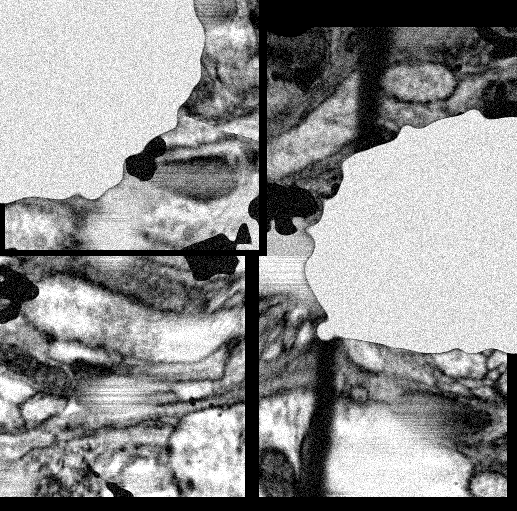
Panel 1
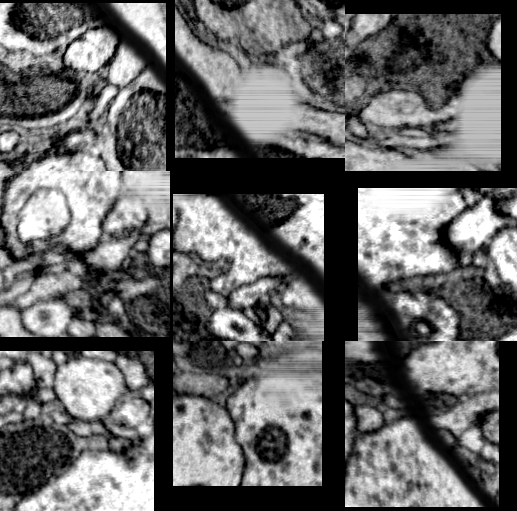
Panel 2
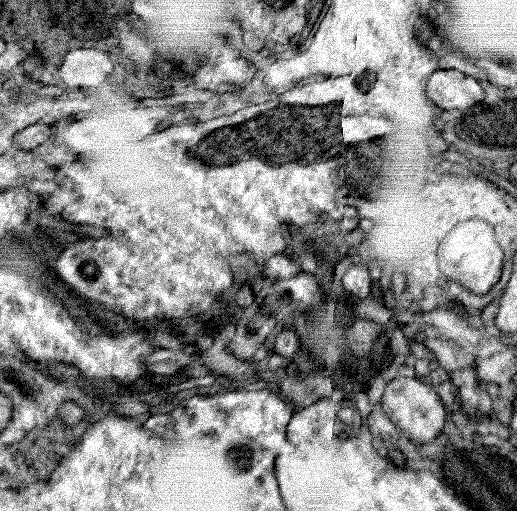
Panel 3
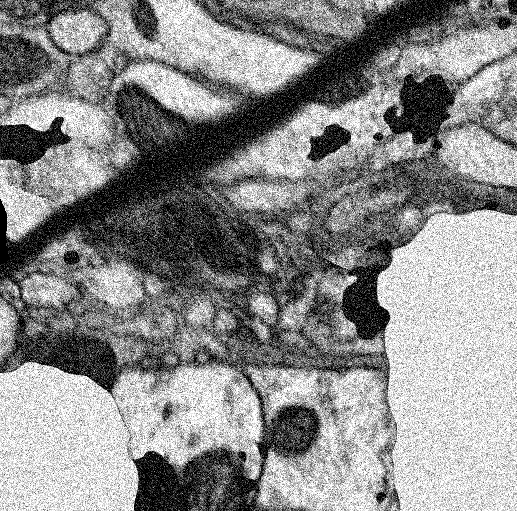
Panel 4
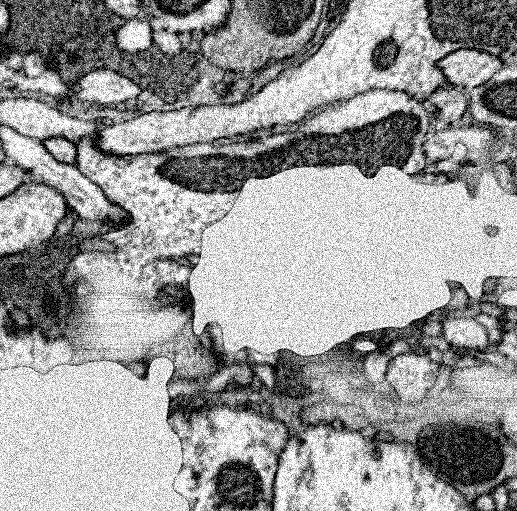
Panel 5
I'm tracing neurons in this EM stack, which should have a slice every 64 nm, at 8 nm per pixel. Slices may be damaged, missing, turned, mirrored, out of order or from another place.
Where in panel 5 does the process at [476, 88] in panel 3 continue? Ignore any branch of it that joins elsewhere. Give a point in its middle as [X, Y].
[469, 69]

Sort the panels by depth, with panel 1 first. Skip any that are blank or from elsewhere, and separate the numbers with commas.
1, 4, 5, 2, 3

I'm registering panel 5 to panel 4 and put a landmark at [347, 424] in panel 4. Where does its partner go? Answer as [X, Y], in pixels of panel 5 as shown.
[185, 484]

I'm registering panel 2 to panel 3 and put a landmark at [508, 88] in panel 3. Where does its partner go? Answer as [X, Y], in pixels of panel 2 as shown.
[36, 57]

